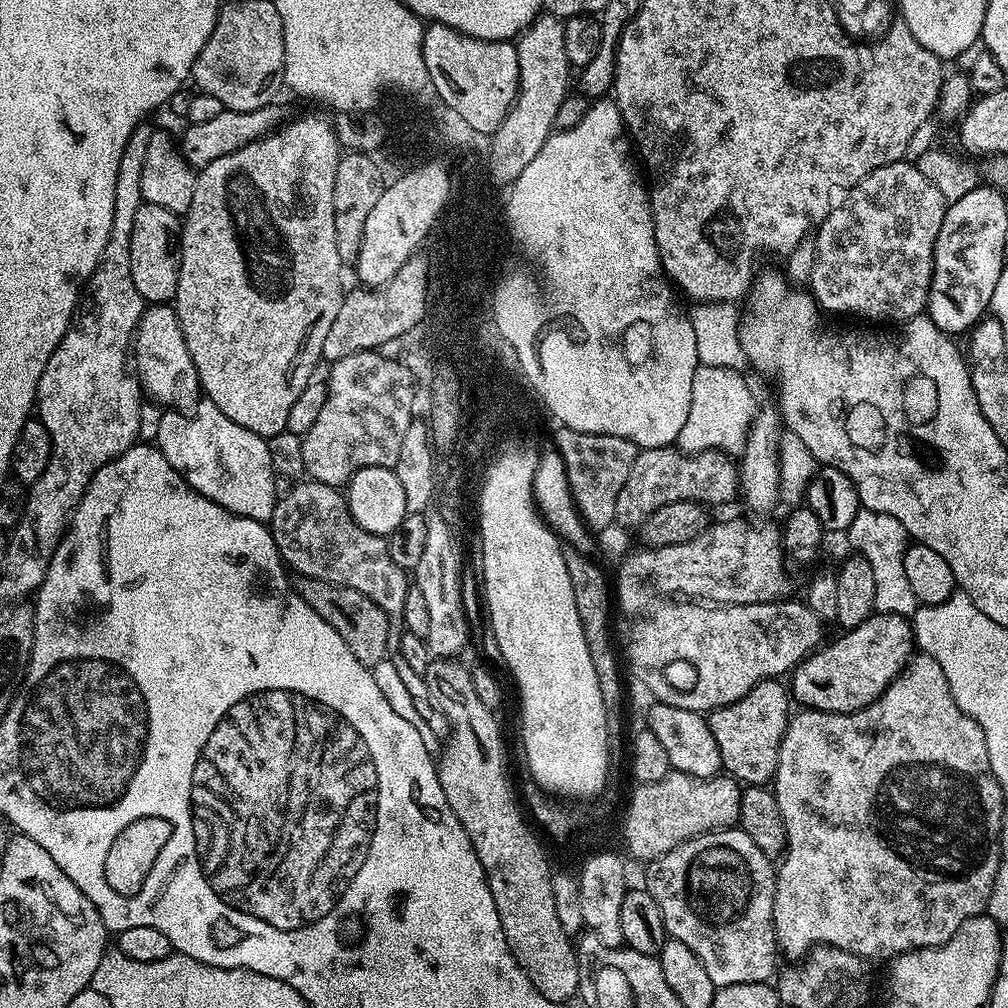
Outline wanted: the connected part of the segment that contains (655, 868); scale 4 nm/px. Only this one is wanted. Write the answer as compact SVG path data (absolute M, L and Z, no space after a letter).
M739 826L718 828L679 844L666 855L651 861L647 868L646 887L662 910L665 933L671 939L686 942L686 946L698 954L702 966L706 966L706 974L710 974L710 982L721 988L742 982L763 984L773 979L778 968L774 926L777 869L773 861L758 848L757 843L751 840L750 834L743 832Z

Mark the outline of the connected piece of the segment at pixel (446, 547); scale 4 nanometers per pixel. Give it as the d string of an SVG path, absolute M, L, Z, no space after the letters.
M440 526L440 529L430 530L426 534L425 549L421 561L414 569L414 586L422 590L426 601L430 630L426 630L424 639L428 642L428 650L436 658L456 658L468 644L470 629L466 610L462 606L462 586L460 578L460 552L456 549L456 540L452 537L453 529Z

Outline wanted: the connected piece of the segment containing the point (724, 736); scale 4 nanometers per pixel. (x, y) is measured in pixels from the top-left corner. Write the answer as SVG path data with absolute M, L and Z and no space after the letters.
M776 678L762 680L730 706L707 713L710 734L718 742L723 771L744 786L764 786L775 777L780 743L788 728L790 692Z

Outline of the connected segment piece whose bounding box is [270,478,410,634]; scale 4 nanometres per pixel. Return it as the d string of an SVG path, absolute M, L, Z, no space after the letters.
M311 478L301 479L293 484L296 485L285 496L283 493L277 499L270 521L272 537L280 551L280 559L299 577L310 576L324 582L334 582L338 586L350 586L354 590L366 594L366 598L374 601L386 614L389 633L399 634L405 631L402 610L406 606L410 576L391 558L387 539L378 534L370 534L370 530L362 530L362 526L358 526L358 522L348 509L347 495L340 488Z

